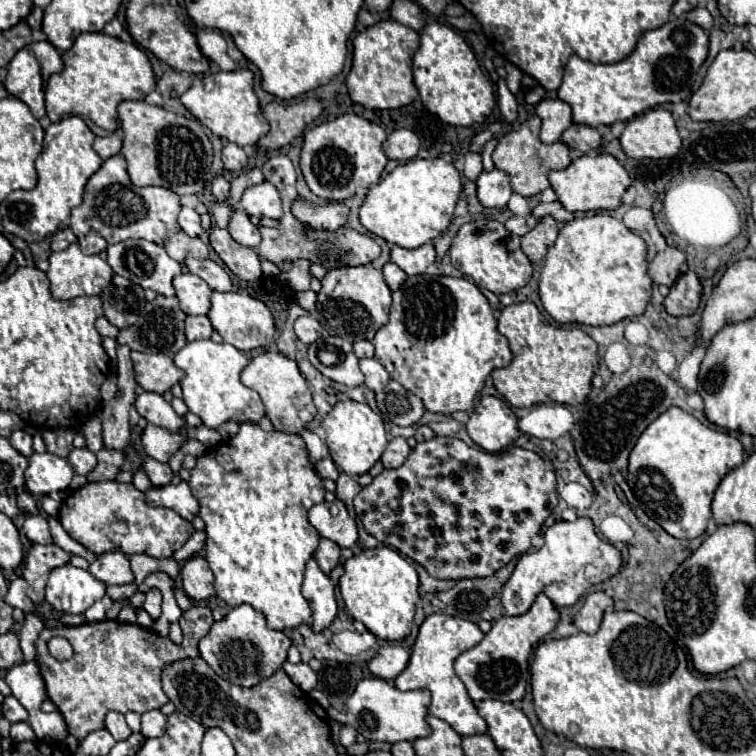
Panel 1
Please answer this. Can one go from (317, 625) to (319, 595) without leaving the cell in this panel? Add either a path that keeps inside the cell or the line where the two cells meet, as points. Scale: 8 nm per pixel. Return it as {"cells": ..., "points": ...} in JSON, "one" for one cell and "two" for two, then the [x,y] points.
{"cells":"one","points":[[321,610]]}

